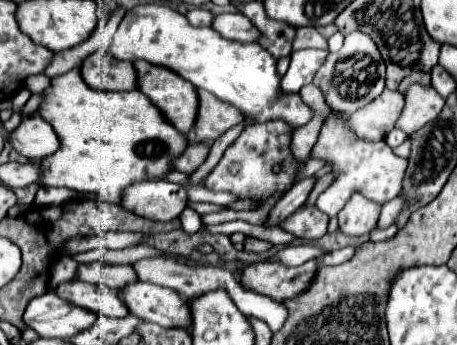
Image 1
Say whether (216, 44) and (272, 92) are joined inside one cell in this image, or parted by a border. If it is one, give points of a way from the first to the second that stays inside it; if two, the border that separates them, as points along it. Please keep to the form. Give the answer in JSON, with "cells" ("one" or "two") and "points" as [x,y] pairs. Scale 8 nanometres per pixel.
{"cells":"one","points":[[237,73]]}

